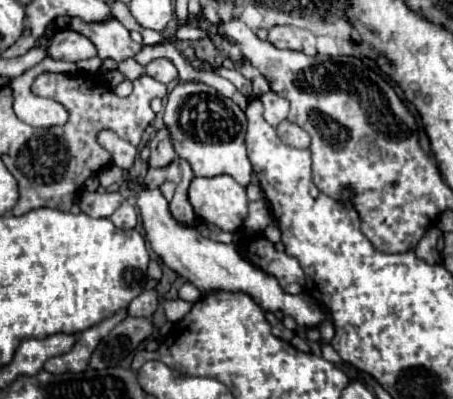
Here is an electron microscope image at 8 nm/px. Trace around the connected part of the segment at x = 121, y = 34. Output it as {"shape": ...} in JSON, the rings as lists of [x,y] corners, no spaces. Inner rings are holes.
{"shape":[[[58,17],[54,23],[48,25],[46,37],[50,37],[54,31],[60,29],[72,29],[82,35],[86,35],[98,49],[100,59],[114,59],[116,63],[122,63],[130,57],[136,57],[142,51],[142,43],[134,43],[130,39],[128,29],[118,19],[108,19],[102,23],[84,23],[80,19],[70,17]]]}

